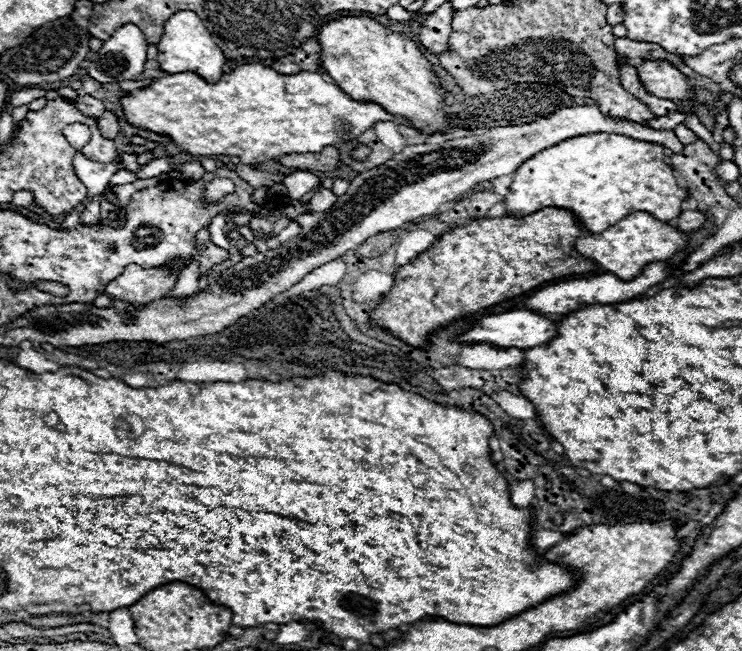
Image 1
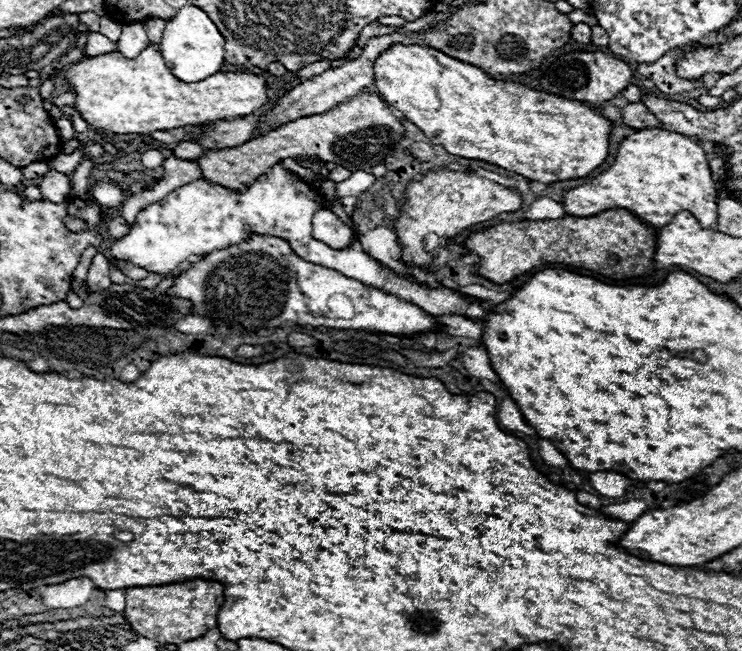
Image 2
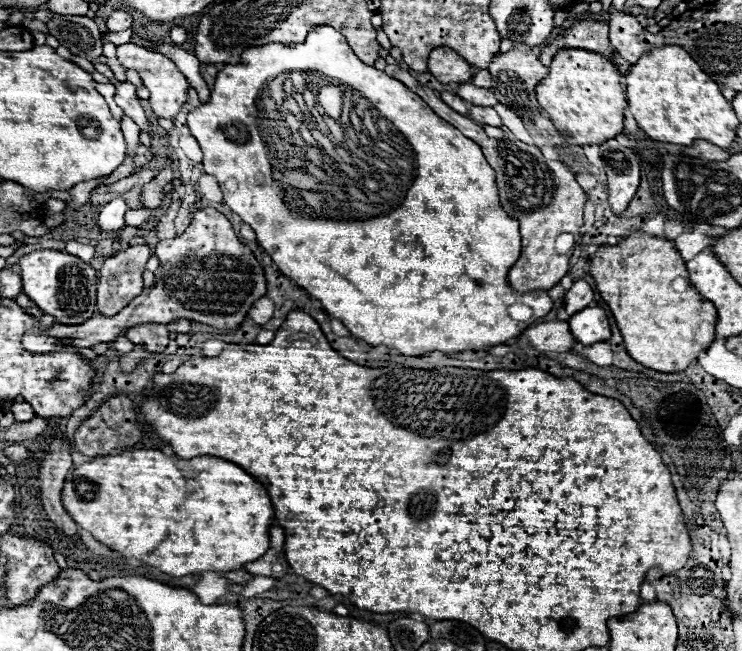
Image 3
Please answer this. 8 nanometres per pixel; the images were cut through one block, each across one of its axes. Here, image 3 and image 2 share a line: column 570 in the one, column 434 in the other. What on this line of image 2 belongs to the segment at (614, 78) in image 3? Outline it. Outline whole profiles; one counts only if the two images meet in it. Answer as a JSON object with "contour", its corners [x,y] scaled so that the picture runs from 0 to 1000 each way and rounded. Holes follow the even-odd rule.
{"contour":[[[528,68],[509,92],[504,92],[504,132],[523,163],[534,166],[547,184],[574,206],[577,218],[598,224],[617,243],[650,246],[685,264],[695,264],[712,276],[741,283],[744,276],[784,273],[806,258],[819,240],[822,187],[795,163],[736,141],[722,141],[695,126],[663,123],[658,114],[612,92],[588,74]]]}

